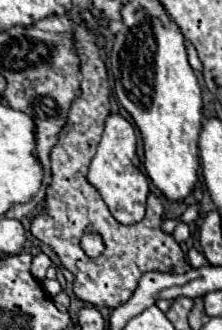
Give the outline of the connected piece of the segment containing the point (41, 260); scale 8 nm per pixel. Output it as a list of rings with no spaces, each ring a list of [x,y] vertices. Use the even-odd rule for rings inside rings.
[[[40,253],[40,255],[36,255],[36,257],[32,259],[30,273],[32,273],[38,281],[42,281],[42,279],[44,279],[44,275],[46,275],[46,269],[48,269],[50,265],[52,265],[50,257],[48,257],[48,255],[44,255],[44,253]]]

